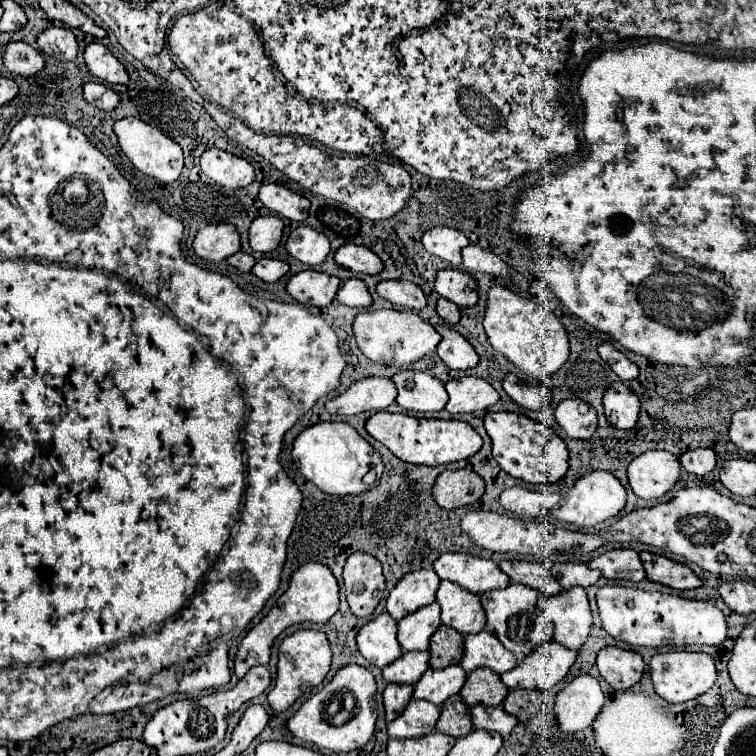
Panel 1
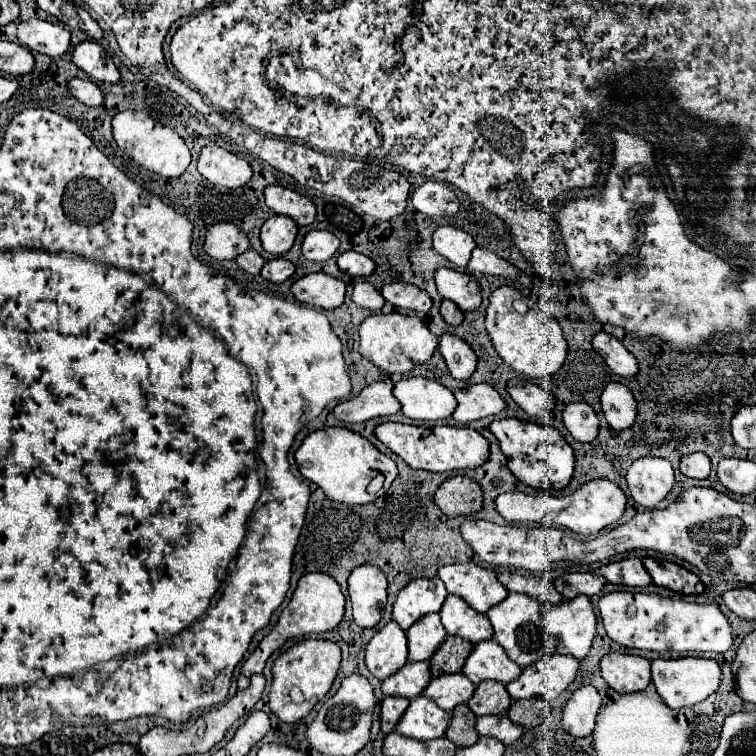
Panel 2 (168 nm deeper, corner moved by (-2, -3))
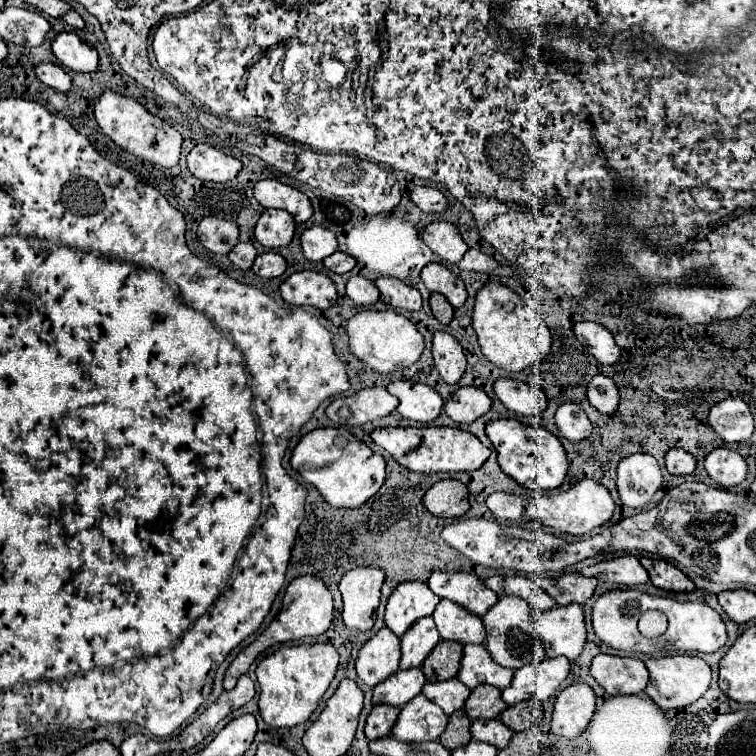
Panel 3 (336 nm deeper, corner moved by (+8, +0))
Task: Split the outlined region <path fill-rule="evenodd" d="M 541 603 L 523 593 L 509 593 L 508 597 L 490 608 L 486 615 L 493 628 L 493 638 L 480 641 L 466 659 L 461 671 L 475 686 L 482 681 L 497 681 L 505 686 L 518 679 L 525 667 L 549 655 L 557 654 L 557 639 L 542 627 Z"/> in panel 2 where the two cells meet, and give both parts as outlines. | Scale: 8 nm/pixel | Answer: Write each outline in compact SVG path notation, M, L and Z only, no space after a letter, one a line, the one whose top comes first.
M509 593L502 603L498 603L486 613L492 624L494 640L502 645L509 659L518 664L522 670L538 659L557 654L557 639L546 632L546 627L542 627L540 607L541 603L528 595Z
M492 638L474 645L461 673L468 677L475 686L480 685L482 681L489 680L506 686L518 679L518 676L522 674L522 669L512 659L509 659L502 645Z

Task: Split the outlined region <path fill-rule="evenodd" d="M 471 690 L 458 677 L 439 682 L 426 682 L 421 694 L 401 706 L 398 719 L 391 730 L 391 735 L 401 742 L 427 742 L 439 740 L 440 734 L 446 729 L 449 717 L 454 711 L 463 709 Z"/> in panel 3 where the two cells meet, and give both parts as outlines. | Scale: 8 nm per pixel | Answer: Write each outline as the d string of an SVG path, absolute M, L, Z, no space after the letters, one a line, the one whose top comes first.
M458 677L439 682L426 682L421 694L435 702L447 716L450 717L454 711L463 709L466 699L471 690L467 688Z
M418 694L401 706L391 735L407 743L439 740L448 721L449 716L435 702Z

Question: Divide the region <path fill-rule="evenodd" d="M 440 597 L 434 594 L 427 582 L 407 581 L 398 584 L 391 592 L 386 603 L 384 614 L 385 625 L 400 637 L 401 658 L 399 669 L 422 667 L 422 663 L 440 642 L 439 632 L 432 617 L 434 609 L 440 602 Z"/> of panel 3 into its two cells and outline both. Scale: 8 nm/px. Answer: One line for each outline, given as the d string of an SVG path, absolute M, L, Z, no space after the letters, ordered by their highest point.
M407 581L398 584L391 592L384 614L385 625L396 636L401 637L414 622L431 616L440 602L427 582Z
M432 615L414 622L400 637L399 669L422 667L422 663L440 640Z

